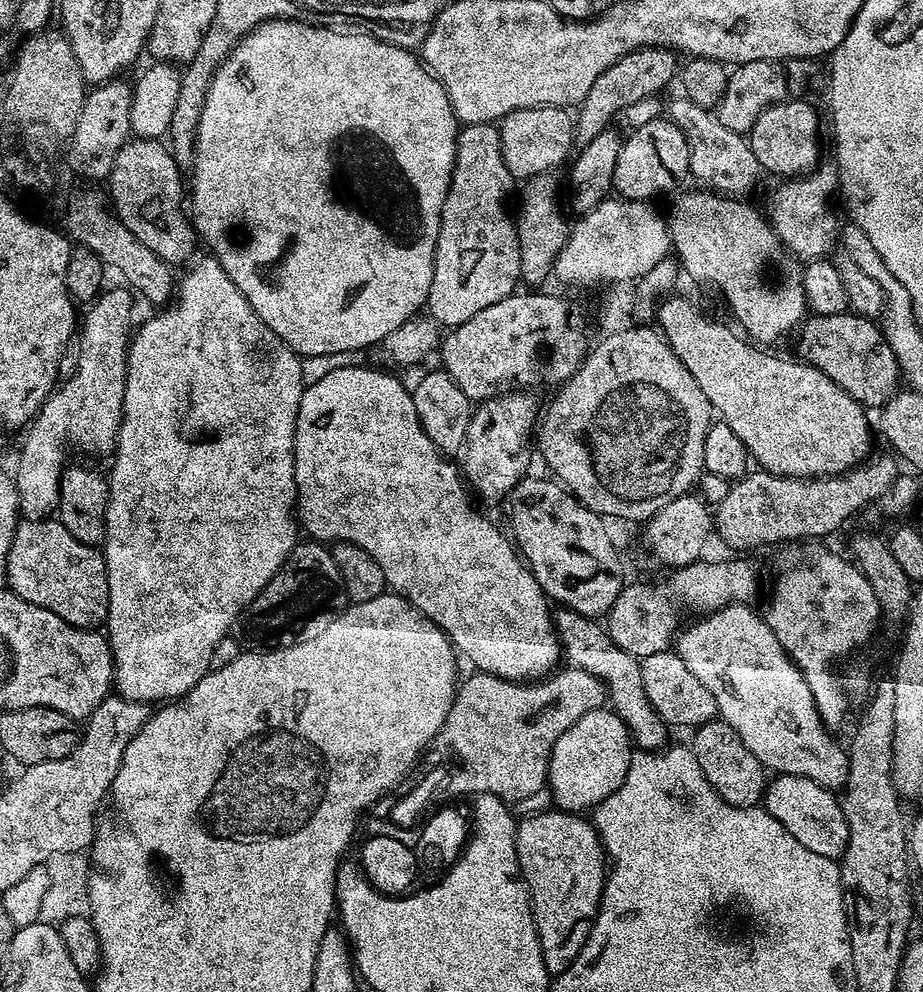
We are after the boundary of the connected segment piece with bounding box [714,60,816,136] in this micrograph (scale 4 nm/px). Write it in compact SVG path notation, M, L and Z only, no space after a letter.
M759 60L735 65L728 74L726 94L722 94L722 102L714 110L718 122L740 136L751 133L754 122L767 108L805 95L816 72L814 65L812 60Z

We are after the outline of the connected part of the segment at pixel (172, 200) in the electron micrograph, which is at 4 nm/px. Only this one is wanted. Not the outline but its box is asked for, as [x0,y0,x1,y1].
[106,138,198,266]

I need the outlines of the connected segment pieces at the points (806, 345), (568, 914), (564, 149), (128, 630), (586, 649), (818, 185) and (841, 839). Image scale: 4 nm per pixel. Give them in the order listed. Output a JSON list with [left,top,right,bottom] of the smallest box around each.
[[796,310,902,409],[516,810,606,974],[498,104,574,182],[102,254,306,705],[552,607,670,752],[770,162,840,261],[762,774,848,861]]

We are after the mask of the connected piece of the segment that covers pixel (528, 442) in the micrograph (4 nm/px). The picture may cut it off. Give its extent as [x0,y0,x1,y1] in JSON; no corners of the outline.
[462,390,538,501]

